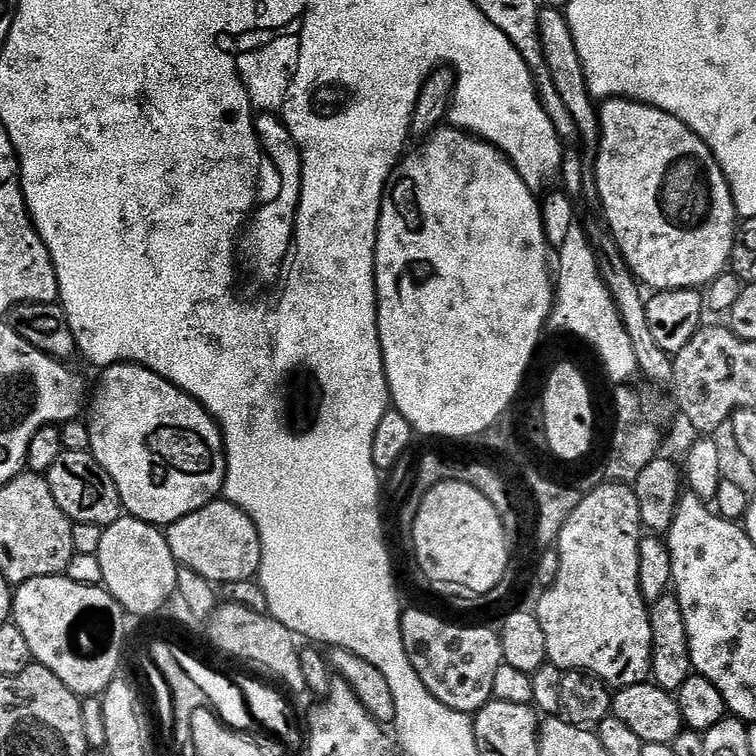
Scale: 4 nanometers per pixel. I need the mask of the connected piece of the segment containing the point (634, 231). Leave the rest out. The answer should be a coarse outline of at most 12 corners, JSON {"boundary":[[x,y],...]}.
{"boundary":[[598,108],[598,194],[641,285],[703,289],[738,217],[701,136]]}

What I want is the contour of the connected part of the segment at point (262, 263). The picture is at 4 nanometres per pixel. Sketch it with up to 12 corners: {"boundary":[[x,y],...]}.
{"boundary":[[257,115],[256,138],[284,172],[284,196],[256,208],[246,263],[276,276],[292,204],[300,149],[279,115]]}

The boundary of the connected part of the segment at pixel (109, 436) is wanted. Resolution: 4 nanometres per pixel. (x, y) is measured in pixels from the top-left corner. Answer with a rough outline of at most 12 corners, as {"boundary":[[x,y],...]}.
{"boundary":[[141,364],[99,373],[90,451],[167,526],[221,495],[222,429]]}

